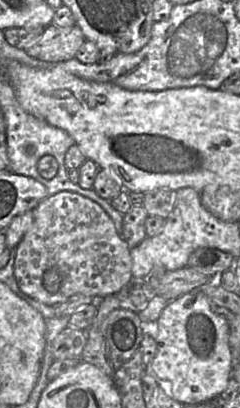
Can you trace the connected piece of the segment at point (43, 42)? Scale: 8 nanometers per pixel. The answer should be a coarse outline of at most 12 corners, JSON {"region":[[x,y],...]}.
{"region":[[50,24],[24,51],[59,63],[74,58],[85,41],[77,25]]}

